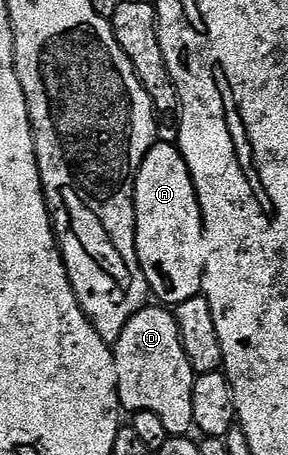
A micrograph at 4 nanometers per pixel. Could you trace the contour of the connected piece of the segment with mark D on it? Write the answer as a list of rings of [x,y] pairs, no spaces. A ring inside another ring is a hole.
[[[145,306],[140,308],[135,313],[133,313],[132,317],[128,319],[126,322],[124,329],[122,330],[120,336],[116,341],[114,341],[114,355],[116,357],[116,366],[119,369],[118,372],[118,391],[120,393],[120,402],[121,405],[125,409],[129,408],[129,413],[135,414],[138,412],[149,412],[150,414],[158,414],[158,418],[162,418],[162,426],[166,426],[166,430],[173,437],[180,438],[185,435],[184,432],[187,428],[191,429],[193,427],[192,422],[192,387],[194,386],[194,382],[197,378],[197,373],[192,371],[192,367],[190,366],[190,362],[186,358],[186,354],[184,353],[184,347],[180,342],[180,331],[176,326],[176,318],[175,315],[167,307],[164,306],[155,306],[156,308],[152,308],[153,306]]]

